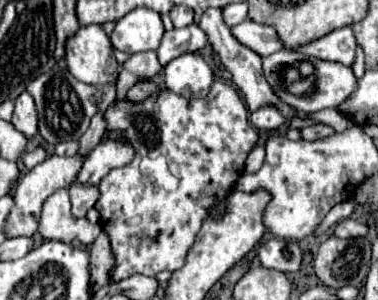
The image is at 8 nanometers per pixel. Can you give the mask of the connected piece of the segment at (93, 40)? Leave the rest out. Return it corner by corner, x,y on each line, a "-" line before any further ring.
91,24
79,28
79,32
67,40
65,50
67,68
79,82
91,86
117,82
119,64
113,56
111,40
101,26

